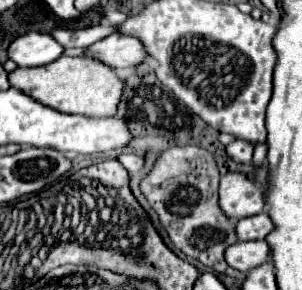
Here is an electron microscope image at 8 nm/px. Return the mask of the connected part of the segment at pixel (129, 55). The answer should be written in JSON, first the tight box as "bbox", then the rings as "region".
{"bbox":[84,33,148,69],"region":[[[118,33],[92,43],[90,47],[86,47],[84,55],[88,55],[112,69],[134,67],[148,57],[138,39],[128,37],[128,35],[118,35]]]}

